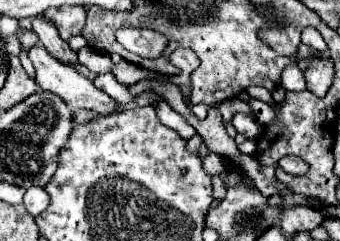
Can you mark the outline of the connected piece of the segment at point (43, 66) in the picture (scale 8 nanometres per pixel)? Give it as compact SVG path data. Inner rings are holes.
M32 47L32 51L28 53L28 57L34 63L34 69L36 69L34 79L42 87L42 91L56 93L62 101L68 101L68 105L72 109L88 109L88 111L92 111L96 115L102 115L102 117L108 115L108 113L118 113L120 111L118 103L112 97L108 97L104 91L96 89L94 83L88 81L86 77L82 77L80 73L76 73L76 69L72 69L72 67L56 61L44 47Z

